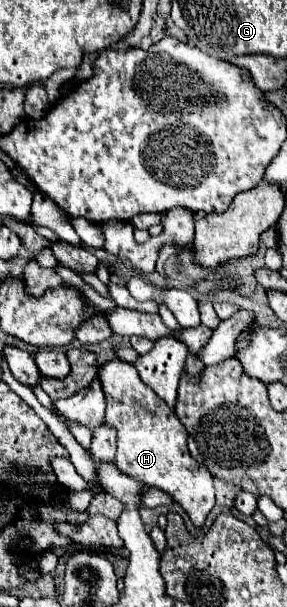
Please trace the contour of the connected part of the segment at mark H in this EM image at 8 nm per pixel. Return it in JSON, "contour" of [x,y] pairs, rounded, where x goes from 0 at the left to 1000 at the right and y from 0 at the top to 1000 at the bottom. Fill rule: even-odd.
{"contour":[[[394,590],[345,603],[338,623],[373,662],[366,699],[408,708],[401,768],[429,781],[456,781],[456,787],[568,807],[603,827],[631,830],[679,870],[700,870],[749,834],[749,807],[728,774],[686,764],[652,741],[645,702],[631,702],[610,679],[491,629],[463,600]]]}

